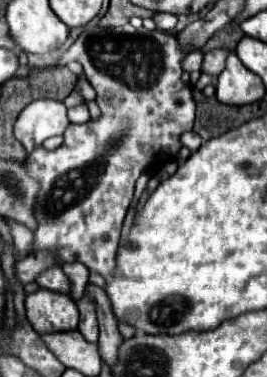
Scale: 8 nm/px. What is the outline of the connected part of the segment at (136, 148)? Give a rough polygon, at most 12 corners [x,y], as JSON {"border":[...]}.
{"border":[[89,24],[101,116],[35,148],[33,252],[115,268],[137,178],[195,100],[175,34]]}

